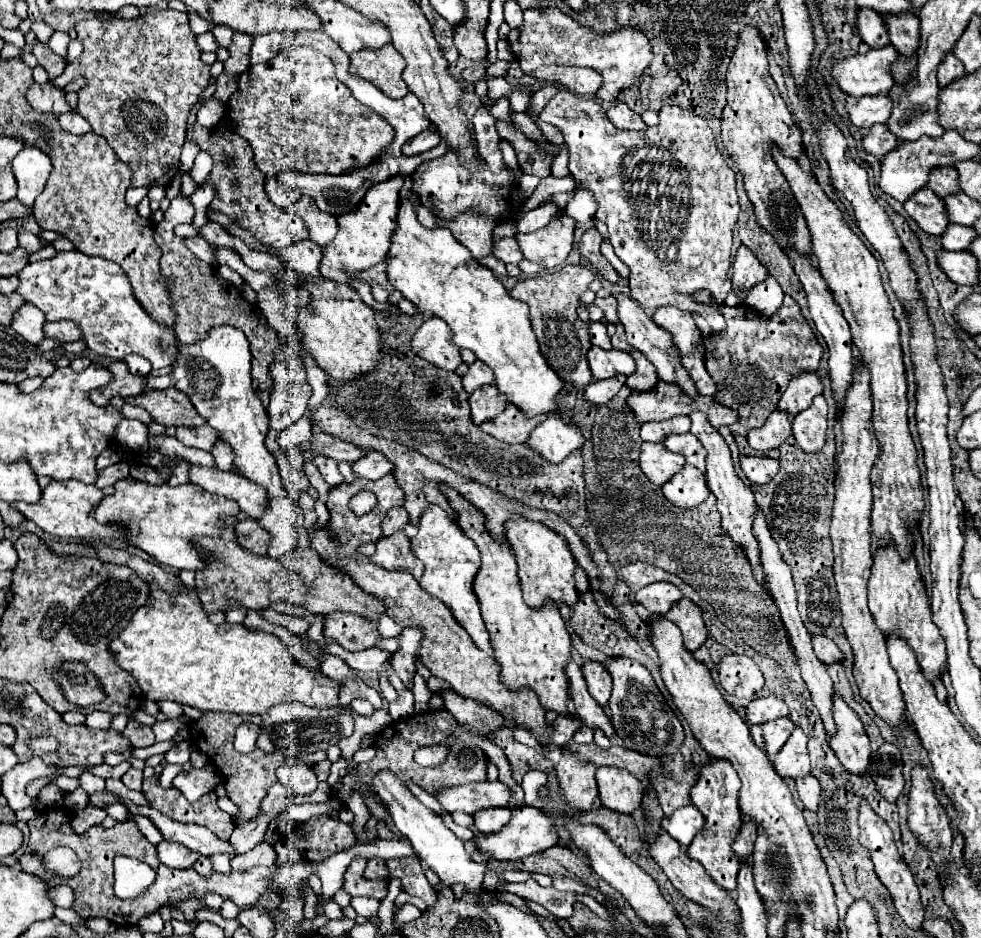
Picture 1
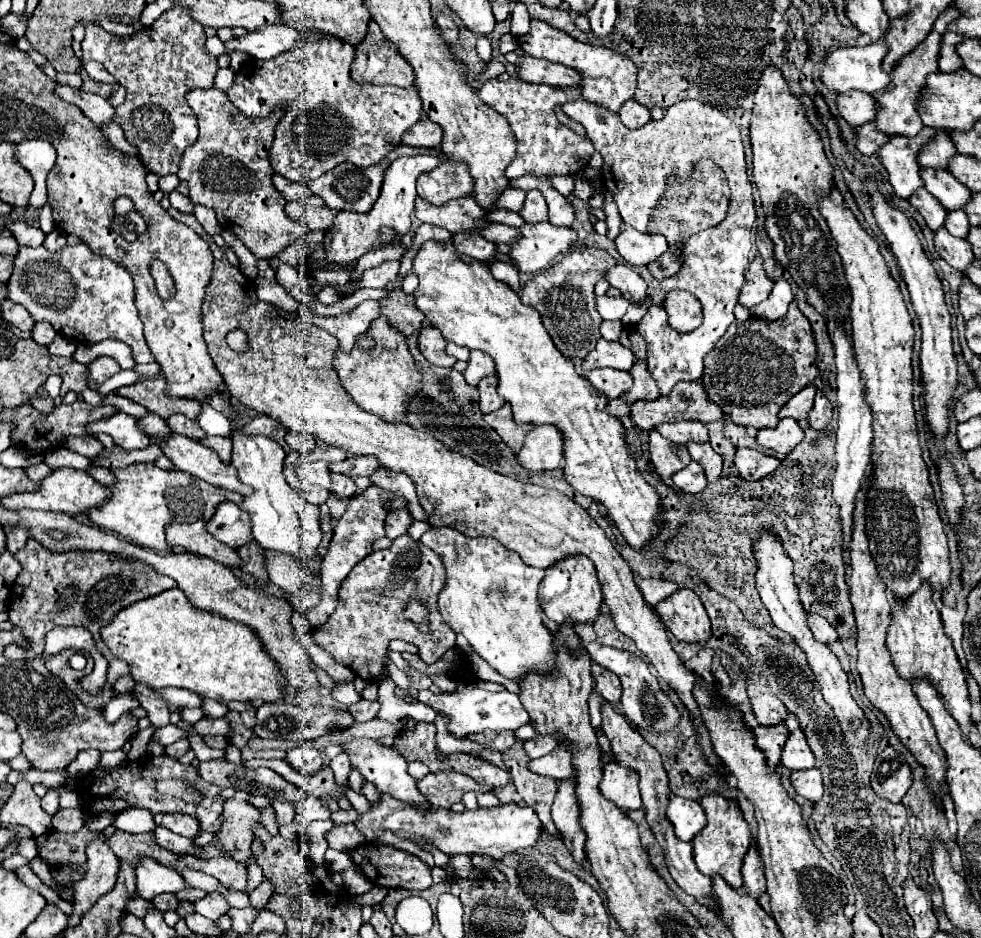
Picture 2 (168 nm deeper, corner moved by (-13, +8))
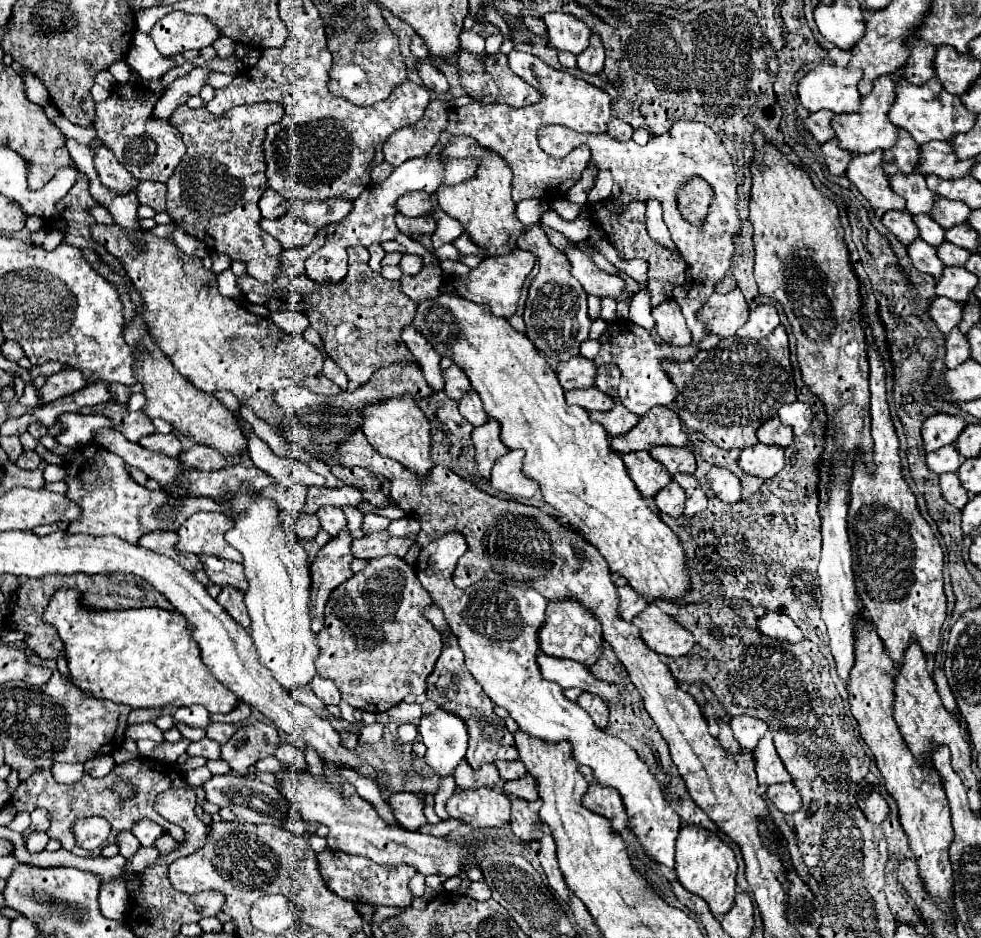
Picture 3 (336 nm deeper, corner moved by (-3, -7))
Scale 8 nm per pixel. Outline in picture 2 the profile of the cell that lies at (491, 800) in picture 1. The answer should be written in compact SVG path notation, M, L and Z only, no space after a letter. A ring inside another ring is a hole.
M439 770L439 772L429 772L425 778L417 780L419 792L427 796L431 806L439 808L451 808L453 802L459 802L465 792L489 792L489 786L477 784L469 776L457 774L453 770Z

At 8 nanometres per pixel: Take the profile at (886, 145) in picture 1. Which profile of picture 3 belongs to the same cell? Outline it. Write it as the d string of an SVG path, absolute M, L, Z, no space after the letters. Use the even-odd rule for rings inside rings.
M829 141L829 143L823 143L821 145L821 151L825 155L825 163L827 163L827 169L833 173L833 175L845 175L847 171L847 165L853 161L853 151L847 151L847 149L841 149L837 145L837 141Z

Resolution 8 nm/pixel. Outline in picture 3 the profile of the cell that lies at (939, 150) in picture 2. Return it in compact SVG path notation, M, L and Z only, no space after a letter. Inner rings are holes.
M899 131L899 141L895 143L895 147L885 151L885 171L887 175L915 173L919 165L919 157L921 157L921 149L915 143L915 139L911 139L907 131Z

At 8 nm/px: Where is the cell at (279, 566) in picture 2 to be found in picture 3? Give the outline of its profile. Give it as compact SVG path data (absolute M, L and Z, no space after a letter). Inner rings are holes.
M201 557L203 561L203 571L209 575L211 583L215 585L233 585L241 591L247 591L249 589L249 581L243 573L243 567L241 563L233 563L233 561L227 561L227 559L219 559L219 557Z

